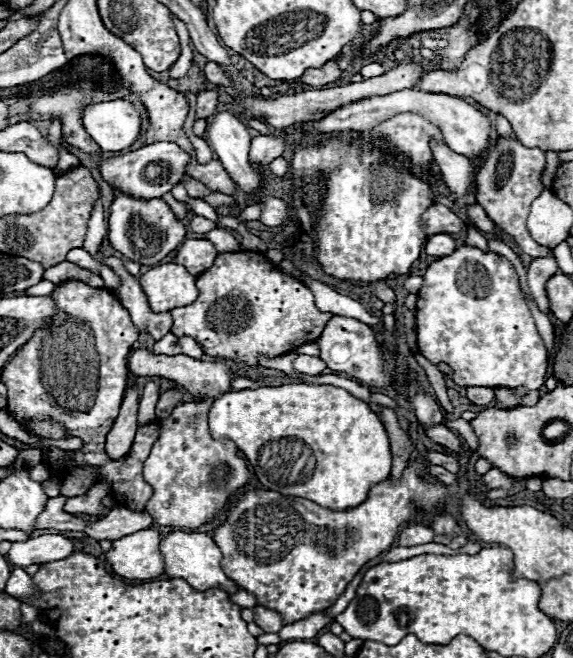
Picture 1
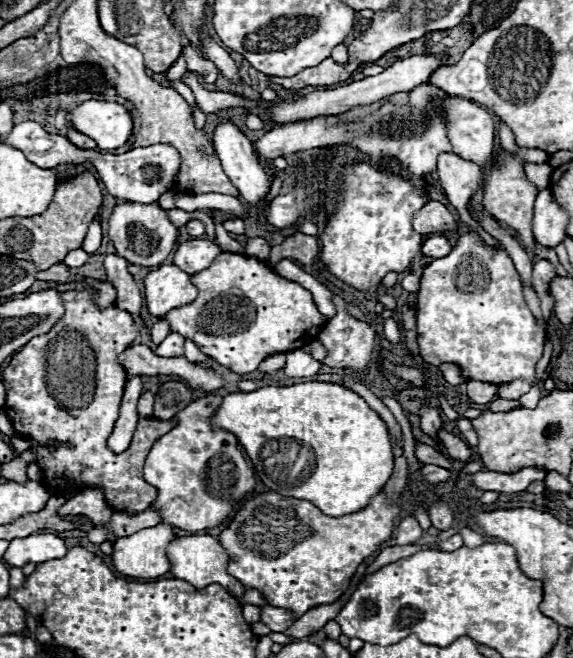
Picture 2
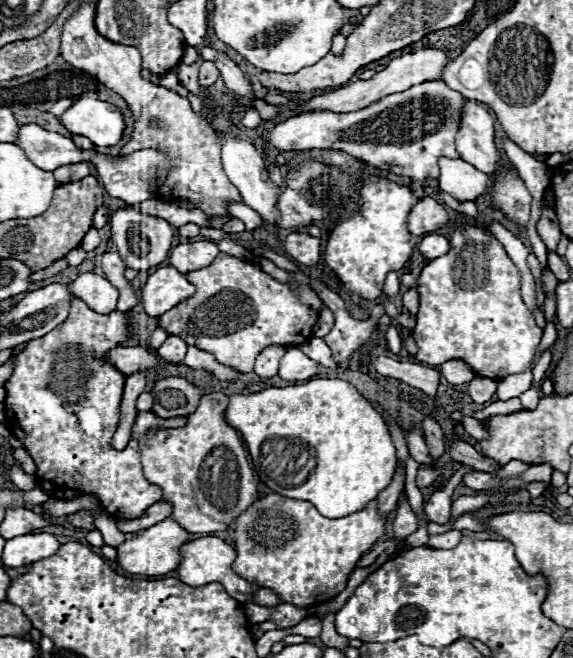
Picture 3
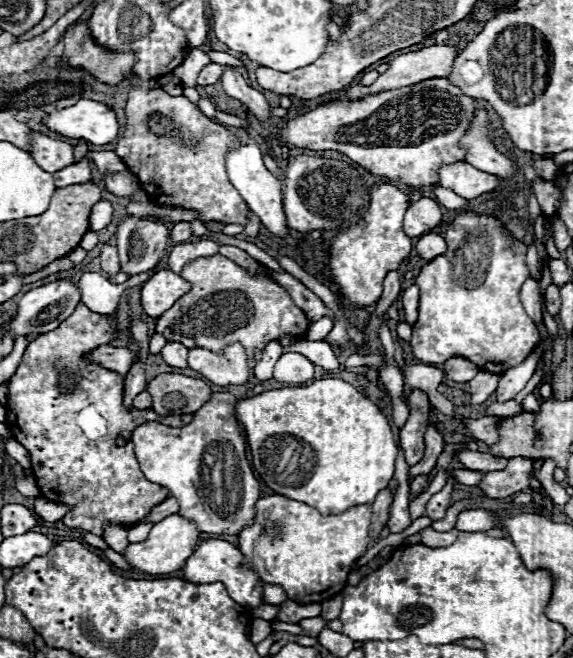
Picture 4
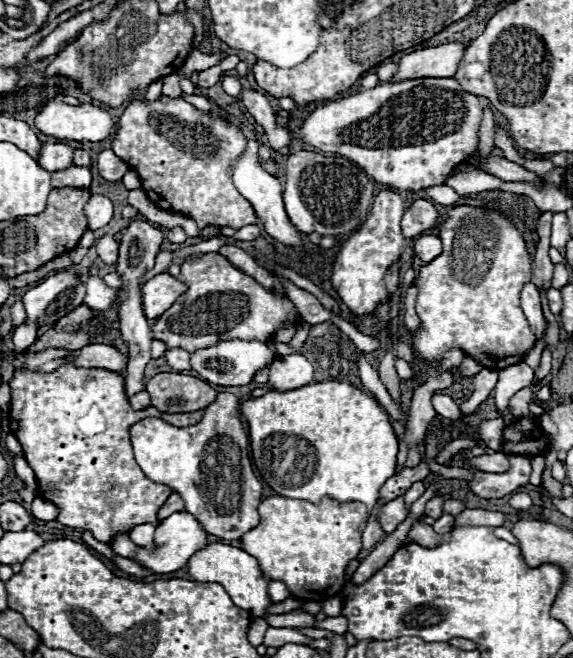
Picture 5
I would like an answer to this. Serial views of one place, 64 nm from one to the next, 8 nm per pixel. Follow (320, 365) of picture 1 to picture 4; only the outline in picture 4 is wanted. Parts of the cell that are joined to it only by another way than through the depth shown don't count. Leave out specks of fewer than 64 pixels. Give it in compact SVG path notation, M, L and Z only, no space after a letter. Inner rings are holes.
M298 352L282 354L282 358L276 362L274 368L274 378L284 384L308 382L312 380L312 376L314 376L314 364Z

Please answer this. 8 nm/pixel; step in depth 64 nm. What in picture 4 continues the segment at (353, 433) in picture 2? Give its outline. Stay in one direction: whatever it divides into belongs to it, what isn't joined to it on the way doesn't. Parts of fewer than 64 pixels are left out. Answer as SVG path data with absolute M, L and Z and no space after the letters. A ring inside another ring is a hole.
M322 378L302 386L266 390L252 398L240 398L234 406L234 418L246 432L252 464L266 486L270 486L276 494L306 502L322 514L340 514L354 506L370 504L394 478L398 442L386 416L372 400L340 378Z

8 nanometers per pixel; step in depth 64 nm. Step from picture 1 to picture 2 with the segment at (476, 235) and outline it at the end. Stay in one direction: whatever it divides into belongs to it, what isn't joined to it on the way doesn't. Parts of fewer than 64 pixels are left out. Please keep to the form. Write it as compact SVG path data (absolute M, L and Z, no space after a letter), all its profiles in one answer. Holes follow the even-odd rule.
M440 152L438 154L438 174L442 188L452 206L458 208L460 219L468 224L468 230L477 234L477 222L473 220L467 210L470 198L482 184L482 170L478 164L470 160L462 160L458 154Z

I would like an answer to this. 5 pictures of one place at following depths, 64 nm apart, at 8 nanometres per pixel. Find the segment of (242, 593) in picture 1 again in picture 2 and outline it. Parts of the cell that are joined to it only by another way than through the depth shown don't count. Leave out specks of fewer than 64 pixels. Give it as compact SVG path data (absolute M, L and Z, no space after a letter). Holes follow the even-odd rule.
M246 590L240 598L240 604L254 604L254 606L266 606L264 596L258 590Z

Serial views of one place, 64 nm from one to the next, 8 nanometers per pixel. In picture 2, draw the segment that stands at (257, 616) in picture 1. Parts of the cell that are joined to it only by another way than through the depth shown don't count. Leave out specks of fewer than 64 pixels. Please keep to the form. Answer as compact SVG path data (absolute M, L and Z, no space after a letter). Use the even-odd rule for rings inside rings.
M266 606L262 608L262 616L260 622L264 622L270 632L284 632L296 618L292 618L292 614L284 608L274 608L274 606Z

